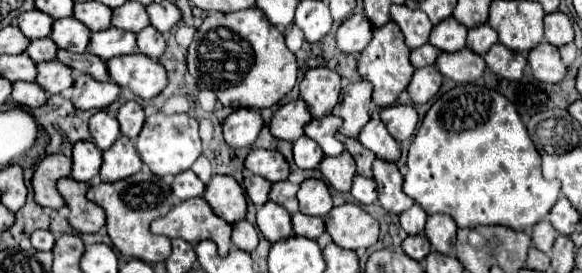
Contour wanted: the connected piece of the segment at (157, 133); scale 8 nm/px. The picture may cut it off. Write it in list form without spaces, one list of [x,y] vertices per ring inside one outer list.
[[[154,113],[146,119],[140,135],[136,137],[136,149],[140,159],[148,165],[148,169],[162,177],[162,175],[178,175],[188,171],[192,163],[200,157],[200,135],[198,135],[198,121],[186,113],[180,115],[164,115]]]

